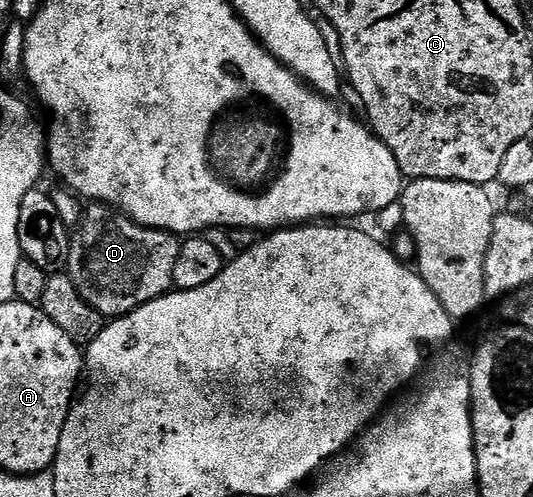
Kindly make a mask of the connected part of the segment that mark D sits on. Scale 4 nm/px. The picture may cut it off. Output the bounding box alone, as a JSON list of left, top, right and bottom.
[67,203,181,317]

